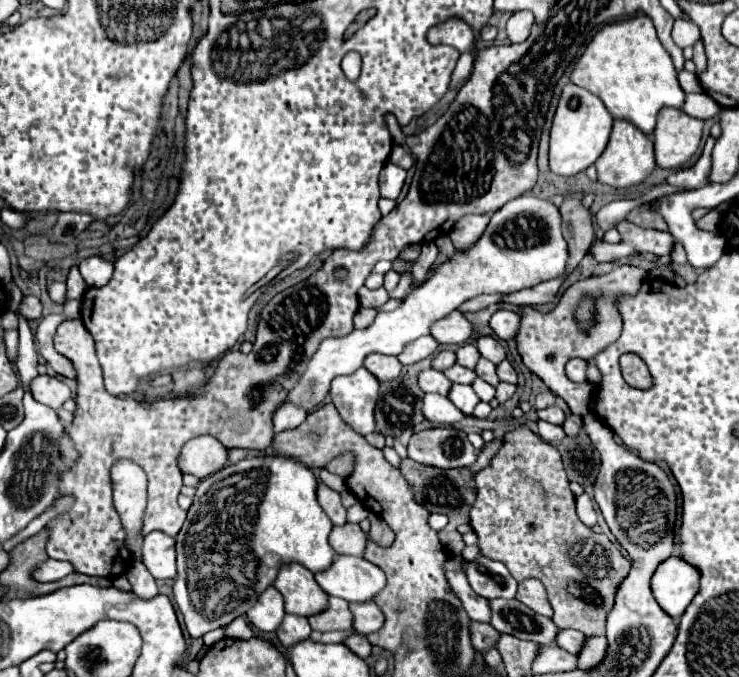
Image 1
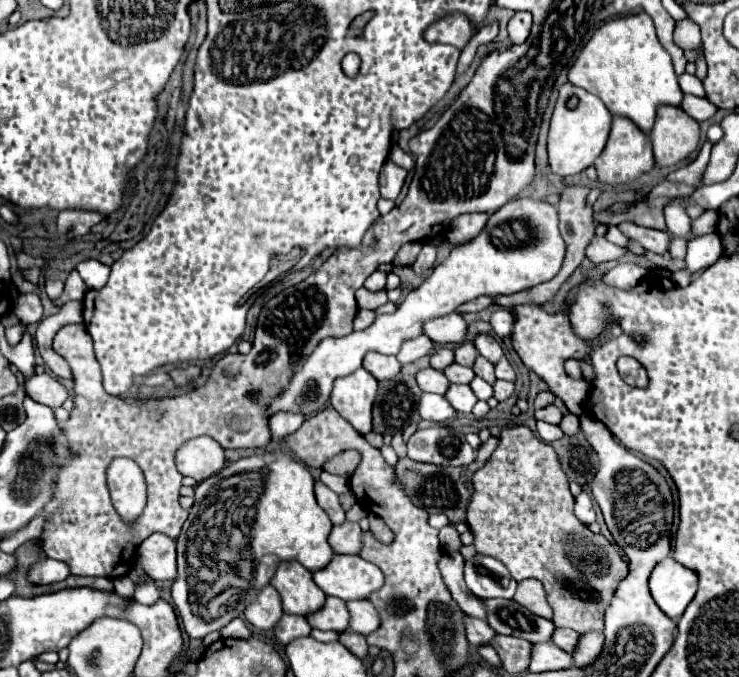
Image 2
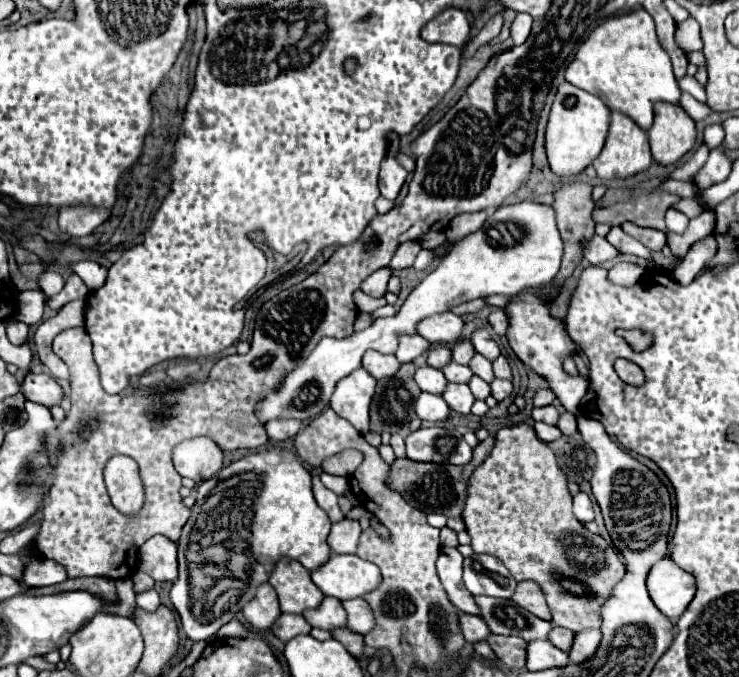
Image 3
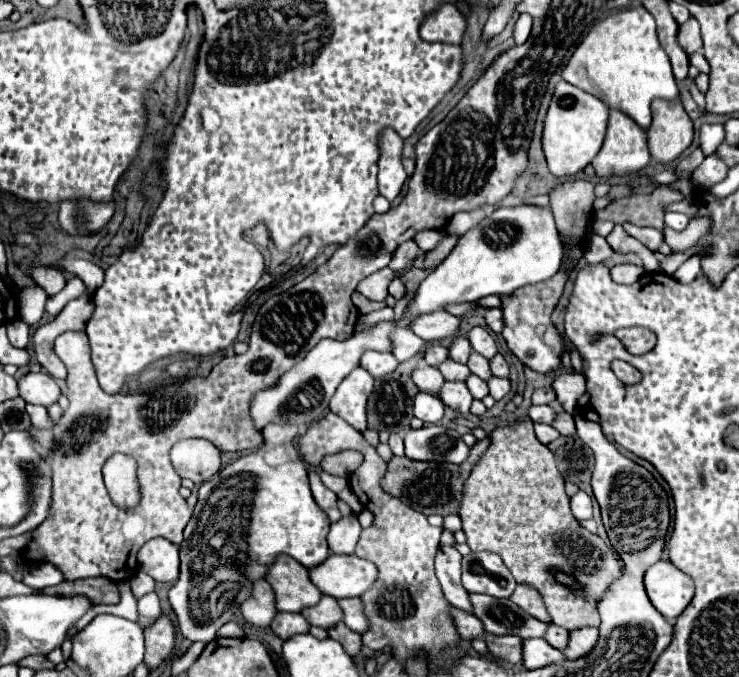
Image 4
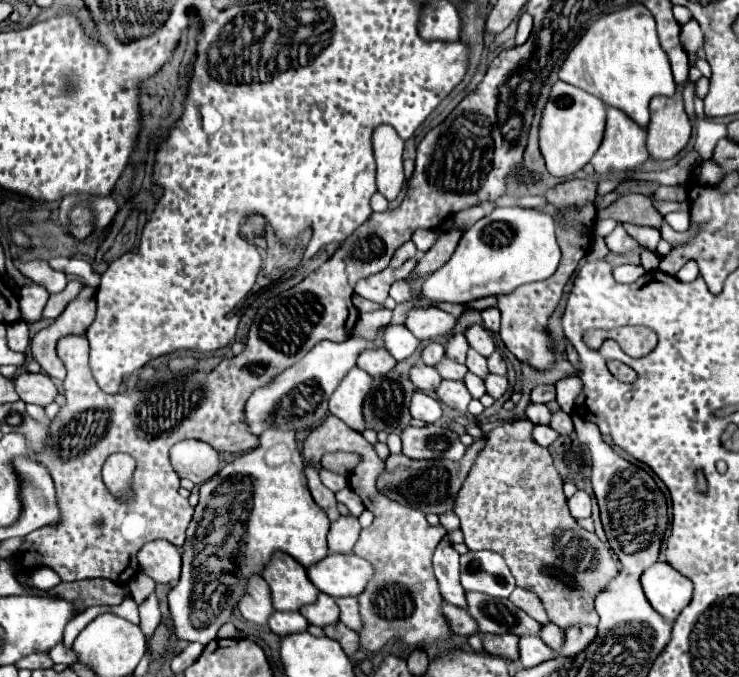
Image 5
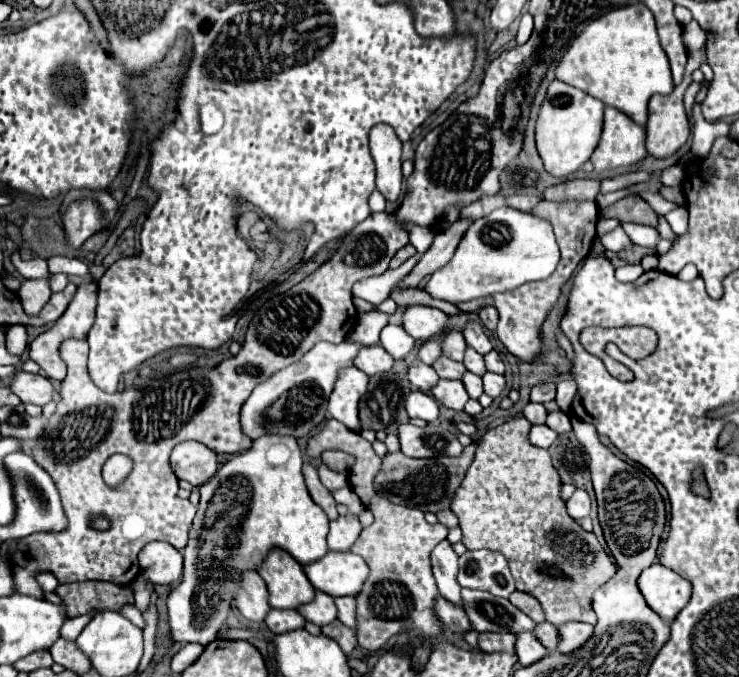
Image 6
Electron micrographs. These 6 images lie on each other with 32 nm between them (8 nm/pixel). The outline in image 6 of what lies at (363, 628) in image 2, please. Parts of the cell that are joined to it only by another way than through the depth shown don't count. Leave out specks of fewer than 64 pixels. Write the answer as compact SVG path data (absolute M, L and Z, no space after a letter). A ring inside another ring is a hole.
M352 596L334 598L334 604L338 608L338 620L346 624L348 628L356 626L356 600Z

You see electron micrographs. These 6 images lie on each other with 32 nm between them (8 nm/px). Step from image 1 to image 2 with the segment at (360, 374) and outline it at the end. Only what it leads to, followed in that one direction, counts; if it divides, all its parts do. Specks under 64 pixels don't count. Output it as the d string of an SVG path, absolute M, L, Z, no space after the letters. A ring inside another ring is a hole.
M358 368L350 376L336 380L330 402L360 434L372 432L372 404L378 382L368 370Z

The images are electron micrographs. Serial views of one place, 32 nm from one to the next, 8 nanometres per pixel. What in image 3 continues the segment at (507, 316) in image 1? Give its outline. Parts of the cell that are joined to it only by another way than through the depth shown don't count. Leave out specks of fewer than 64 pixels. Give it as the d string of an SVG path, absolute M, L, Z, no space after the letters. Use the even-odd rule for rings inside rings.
M494 308L490 314L488 314L488 324L492 326L492 330L498 334L498 336L504 336L506 328L508 328L508 318L506 314L502 312L502 308Z

